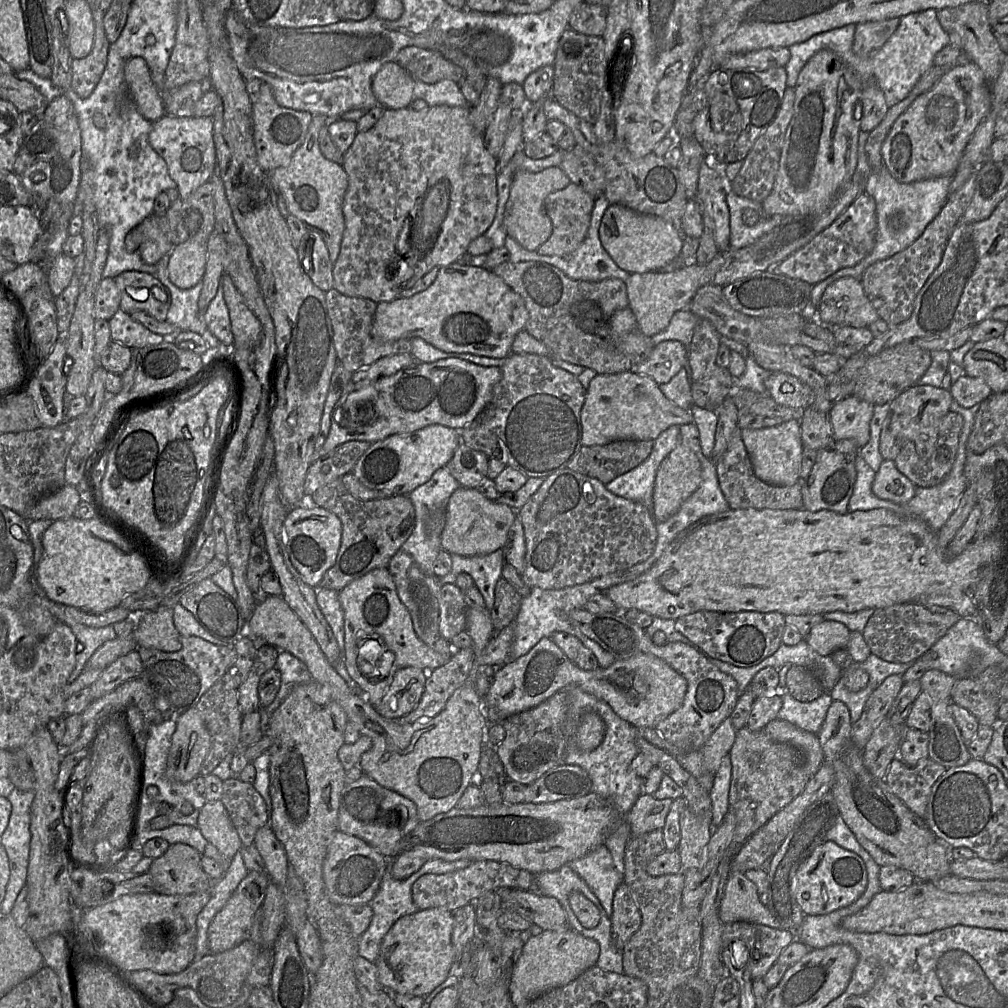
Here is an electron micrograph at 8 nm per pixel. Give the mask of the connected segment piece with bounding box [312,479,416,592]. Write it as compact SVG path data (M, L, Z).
M339 479L319 489L312 498L316 506L336 514L343 524L338 558L335 565L324 575L319 586L322 588L341 592L367 573L378 568L388 568L392 557L402 549L415 529L415 507L408 496L363 501L352 496Z

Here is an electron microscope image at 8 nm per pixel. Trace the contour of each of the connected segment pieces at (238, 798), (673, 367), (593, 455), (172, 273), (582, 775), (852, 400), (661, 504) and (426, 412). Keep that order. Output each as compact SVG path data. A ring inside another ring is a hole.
M230 778L223 782L221 801L242 846L249 847L254 842L256 832L269 825L269 815L263 797L253 784Z
M668 340L654 346L649 357L629 371L646 375L658 385L666 384L686 365L688 349L680 341Z
M616 440L604 445L582 445L567 469L607 484L632 470L651 453L653 440Z
M187 241L175 245L170 252L169 278L178 288L190 289L202 281L206 262L206 243Z
M560 765L528 785L531 803L551 803L582 797L592 791L586 770L577 765Z
M853 394L836 402L829 411L833 438L851 439L859 449L863 447L870 438L870 421L874 406Z
M681 442L660 463L655 477L652 515L663 522L678 511L702 481L701 463Z
M446 358L431 363L417 362L391 376L382 377L368 386L355 388L340 398L342 407L347 407L347 414L342 414L342 418L339 417L338 421L334 419L333 412L331 428L323 446L324 453L348 441L374 443L392 435L412 433L431 424L441 424L461 431L488 404L493 387L501 377L501 367L481 366L463 359Z

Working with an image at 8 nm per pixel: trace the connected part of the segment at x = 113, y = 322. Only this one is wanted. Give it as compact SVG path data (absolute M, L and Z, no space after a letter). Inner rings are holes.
M118 310L108 320L111 339L128 348L143 348L146 346L158 345L168 339L162 335L149 331L145 326L133 320L130 314Z

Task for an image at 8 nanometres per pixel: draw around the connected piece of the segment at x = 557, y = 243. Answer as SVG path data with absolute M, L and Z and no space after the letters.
M570 183L564 189L549 194L544 200L544 206L552 222L552 233L536 252L544 256L560 257L568 257L574 253L587 235L595 201L596 197L593 197L574 183Z

